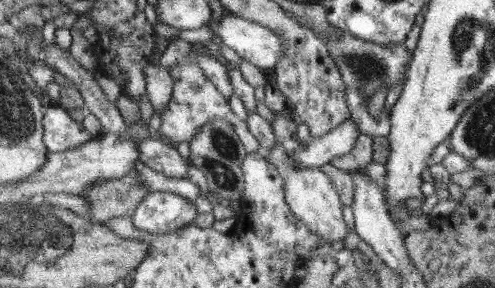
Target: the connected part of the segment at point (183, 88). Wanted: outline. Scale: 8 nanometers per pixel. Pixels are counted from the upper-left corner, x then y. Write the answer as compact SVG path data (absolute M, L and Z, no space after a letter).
M187 61L184 64L175 64L175 66L169 68L168 72L175 83L171 98L167 102L163 114L161 114L163 123L161 124L160 130L167 138L174 141L175 144L179 142L191 143L193 142L193 138L201 132L201 128L207 124L207 120L223 118L223 120L227 120L233 126L233 130L238 134L247 153L259 152L259 142L249 132L246 122L243 122L234 113L229 100L218 90L217 84L209 80L209 77L205 75L205 71L197 66L197 63Z

